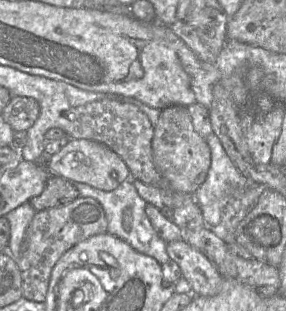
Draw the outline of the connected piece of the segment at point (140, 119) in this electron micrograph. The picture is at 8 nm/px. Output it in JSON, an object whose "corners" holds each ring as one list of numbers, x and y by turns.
{"corners":[[110,97,72,107,65,116,70,121,70,132,66,133,67,136,73,139,89,139,106,145,126,163,133,179,168,189,153,161,152,139,155,127,137,106,120,98]]}

